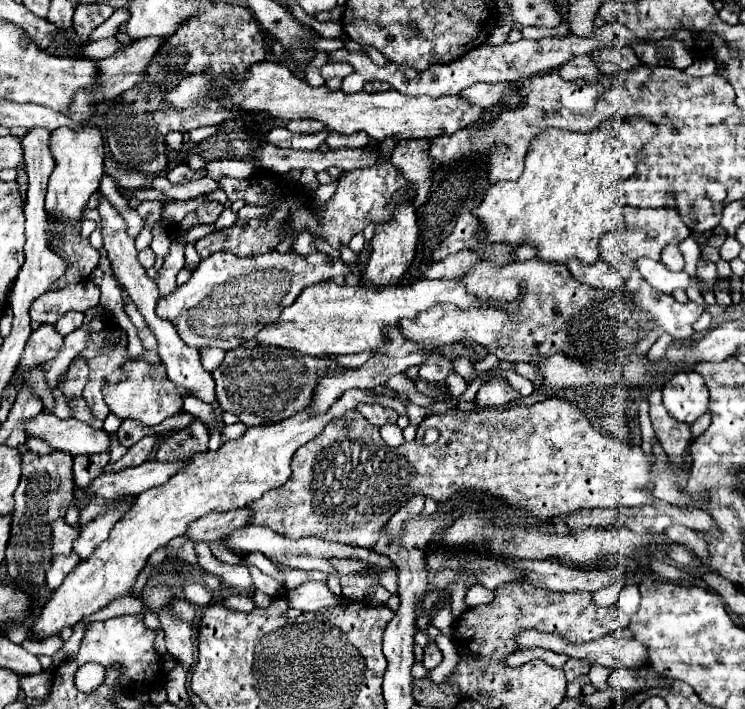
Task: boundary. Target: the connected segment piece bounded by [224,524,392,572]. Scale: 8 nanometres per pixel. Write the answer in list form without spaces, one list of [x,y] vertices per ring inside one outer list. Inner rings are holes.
[[[248,524],[236,532],[232,532],[226,540],[224,540],[232,550],[236,552],[262,552],[264,556],[268,556],[270,560],[274,562],[280,562],[284,566],[290,566],[290,568],[300,568],[300,570],[322,570],[322,572],[332,572],[330,564],[328,564],[328,558],[348,558],[348,556],[356,556],[356,558],[362,558],[362,560],[368,560],[368,564],[372,564],[376,570],[384,570],[384,568],[390,568],[392,562],[386,558],[386,556],[380,556],[372,550],[366,550],[366,548],[354,548],[354,546],[344,546],[344,544],[334,544],[334,542],[324,542],[320,538],[300,538],[300,540],[290,540],[290,538],[284,538],[276,532],[272,532],[270,528],[258,528],[254,524]]]

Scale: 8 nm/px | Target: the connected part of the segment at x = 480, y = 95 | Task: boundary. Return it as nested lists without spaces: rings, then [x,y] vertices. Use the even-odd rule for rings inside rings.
[[[508,82],[506,84],[474,84],[464,92],[460,92],[460,96],[470,106],[480,106],[480,108],[488,108],[498,102],[508,102],[512,106],[520,104],[520,96],[512,94],[512,88]]]

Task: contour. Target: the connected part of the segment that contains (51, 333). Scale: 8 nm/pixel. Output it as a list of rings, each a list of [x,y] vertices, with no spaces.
[[[44,324],[38,330],[32,330],[24,354],[20,356],[20,362],[16,366],[16,372],[32,370],[44,364],[46,360],[54,358],[60,348],[62,348],[62,336],[52,326]]]

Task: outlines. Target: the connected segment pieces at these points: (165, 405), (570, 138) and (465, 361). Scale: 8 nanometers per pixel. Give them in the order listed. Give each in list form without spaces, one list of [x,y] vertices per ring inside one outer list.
[[[134,360],[134,362],[128,362],[124,366],[124,370],[128,372],[128,380],[124,380],[120,384],[104,386],[104,400],[110,408],[110,412],[114,412],[122,420],[134,418],[134,420],[140,420],[144,426],[156,426],[162,420],[178,414],[182,410],[184,398],[190,396],[190,392],[186,388],[180,388],[178,384],[172,384],[172,380],[168,380],[164,364],[152,366],[144,360]]]
[[[612,116],[604,120],[592,132],[568,132],[560,128],[546,128],[536,140],[532,140],[526,168],[518,180],[500,180],[492,184],[474,210],[476,218],[484,226],[486,240],[506,244],[536,244],[538,258],[548,262],[568,262],[572,256],[584,262],[598,260],[598,242],[608,232],[624,232],[626,196],[622,190],[622,176],[636,172],[636,160],[644,144],[656,134],[656,126],[640,116],[622,118]]]
[[[454,358],[450,360],[453,364],[453,368],[458,374],[460,374],[464,379],[469,376],[480,376],[481,373],[476,373],[473,369],[473,364],[468,358]]]

